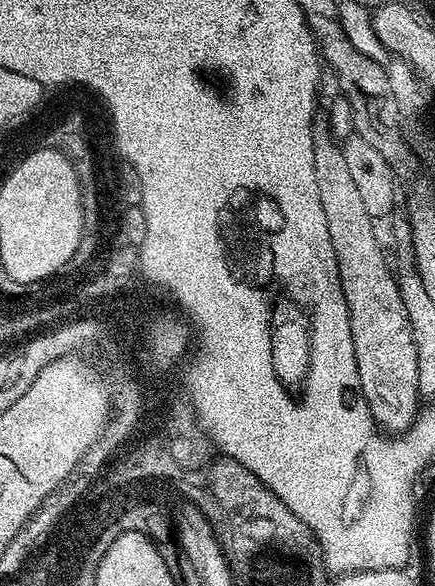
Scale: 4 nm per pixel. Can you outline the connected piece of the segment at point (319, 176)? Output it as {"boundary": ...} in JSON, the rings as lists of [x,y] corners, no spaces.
{"boundary":[[[317,122],[313,125],[313,153],[315,154],[315,186],[319,190],[319,202],[323,206],[323,214],[327,218],[327,234],[331,238],[331,246],[335,250],[335,258],[337,259],[337,273],[341,279],[341,289],[345,295],[347,302],[347,310],[349,311],[349,325],[351,326],[351,342],[355,346],[355,362],[357,363],[357,373],[359,374],[359,386],[361,387],[361,397],[367,402],[367,406],[371,410],[374,422],[377,427],[389,434],[400,434],[406,432],[413,425],[414,418],[417,417],[419,411],[419,362],[416,358],[415,338],[412,337],[412,326],[408,320],[407,309],[403,304],[403,298],[400,297],[399,286],[396,285],[395,278],[392,277],[390,270],[387,270],[386,259],[383,256],[383,250],[380,249],[377,239],[374,237],[372,230],[372,218],[368,216],[367,209],[363,206],[363,201],[356,190],[355,182],[352,181],[351,173],[347,170],[347,161],[344,157],[342,145],[338,143],[331,134],[328,123]]]}

